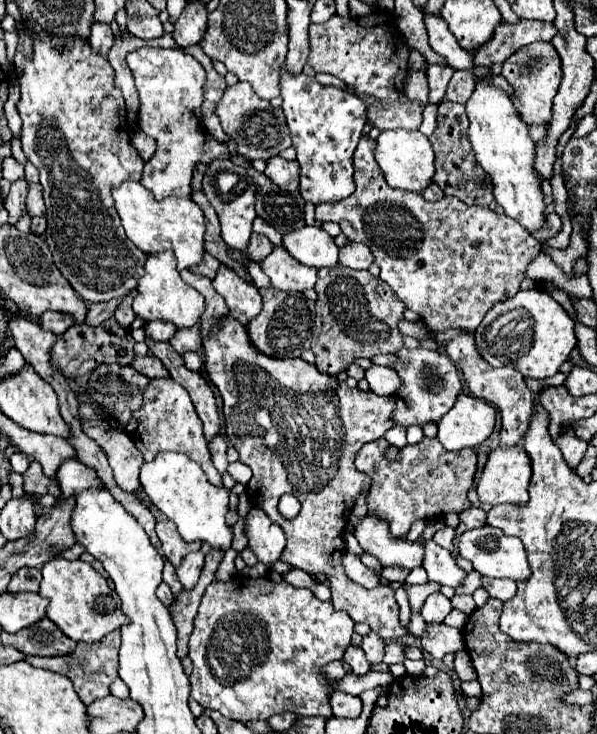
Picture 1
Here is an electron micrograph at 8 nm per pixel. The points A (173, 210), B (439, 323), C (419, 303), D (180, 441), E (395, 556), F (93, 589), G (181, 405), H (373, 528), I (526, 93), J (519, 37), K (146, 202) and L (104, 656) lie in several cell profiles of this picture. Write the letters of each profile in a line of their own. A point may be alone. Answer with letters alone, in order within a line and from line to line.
A K
B C
D G
E H
F
I
J
L

